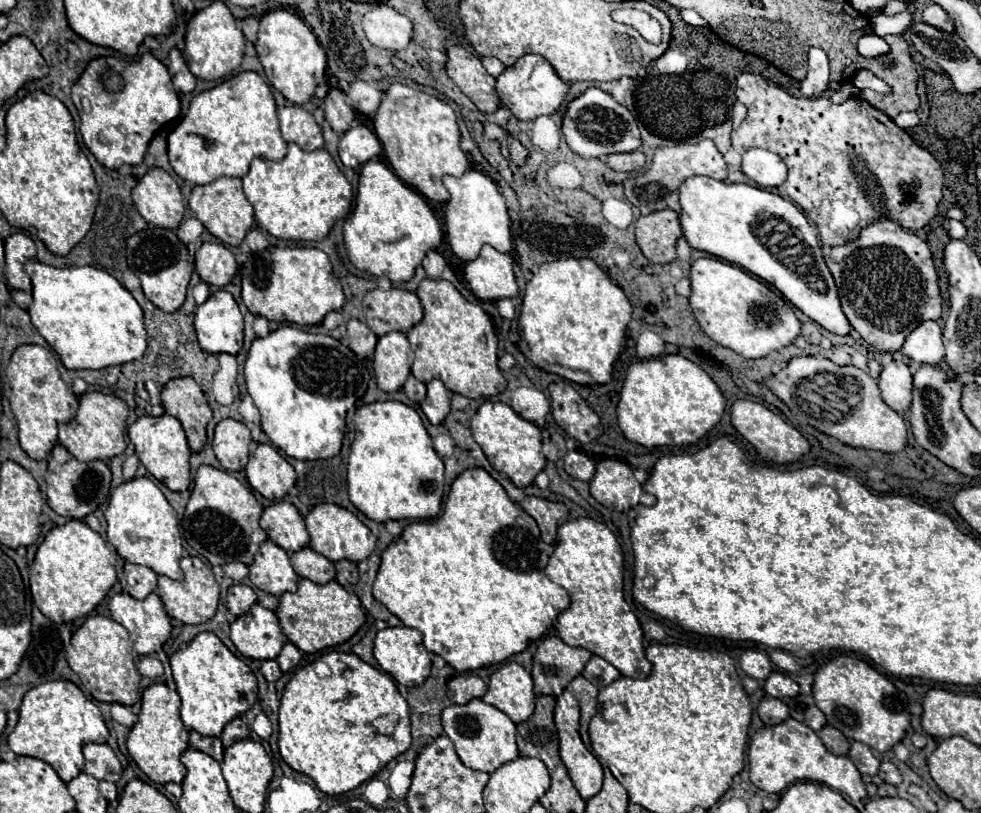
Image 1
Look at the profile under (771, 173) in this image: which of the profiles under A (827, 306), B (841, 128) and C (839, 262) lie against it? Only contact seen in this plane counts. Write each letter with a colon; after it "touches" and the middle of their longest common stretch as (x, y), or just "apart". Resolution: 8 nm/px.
A: touches (761, 187)
B: touches (777, 154)
C: apart

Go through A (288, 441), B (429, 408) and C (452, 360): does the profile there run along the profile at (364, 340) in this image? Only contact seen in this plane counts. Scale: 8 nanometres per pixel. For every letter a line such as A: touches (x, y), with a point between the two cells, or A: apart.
A: touches (355, 353)
B: apart
C: apart

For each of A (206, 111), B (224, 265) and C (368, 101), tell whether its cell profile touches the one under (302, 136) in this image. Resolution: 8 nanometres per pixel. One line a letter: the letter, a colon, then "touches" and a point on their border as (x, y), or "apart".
A: touches (280, 126)
B: apart
C: apart

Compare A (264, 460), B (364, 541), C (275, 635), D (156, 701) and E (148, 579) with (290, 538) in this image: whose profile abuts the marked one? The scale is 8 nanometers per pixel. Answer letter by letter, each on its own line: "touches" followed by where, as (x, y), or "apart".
A: touches (276, 501)
B: touches (307, 530)
C: apart
D: apart
E: apart

